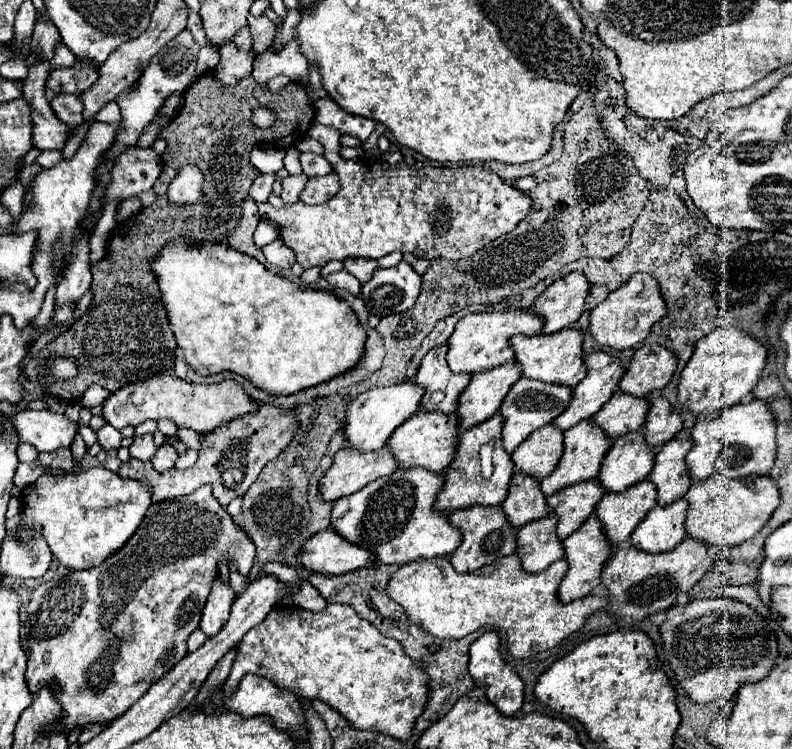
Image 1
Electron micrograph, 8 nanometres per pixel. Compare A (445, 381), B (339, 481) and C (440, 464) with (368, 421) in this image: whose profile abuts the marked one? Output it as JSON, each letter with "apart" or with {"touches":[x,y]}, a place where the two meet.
{"A":{"touches":[422,395]},"B":{"touches":[366,451]},"C":{"touches":[398,427]}}

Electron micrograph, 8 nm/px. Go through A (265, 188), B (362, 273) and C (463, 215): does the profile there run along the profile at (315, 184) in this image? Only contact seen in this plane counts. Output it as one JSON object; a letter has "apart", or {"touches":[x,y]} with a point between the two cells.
{"A":"apart","B":"apart","C":{"touches":[328,199]}}

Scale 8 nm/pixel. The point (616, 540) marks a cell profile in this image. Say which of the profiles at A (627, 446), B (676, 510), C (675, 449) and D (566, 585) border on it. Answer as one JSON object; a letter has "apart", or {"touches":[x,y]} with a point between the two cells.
{"A":{"touches":[627,488]},"B":{"touches":[640,521]},"C":{"touches":[655,489]},"D":{"touches":[603,530]}}

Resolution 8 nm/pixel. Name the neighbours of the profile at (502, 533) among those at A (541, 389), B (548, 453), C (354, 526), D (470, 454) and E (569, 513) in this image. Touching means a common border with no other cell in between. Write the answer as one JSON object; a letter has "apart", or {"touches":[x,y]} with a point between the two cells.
{"A":"apart","B":"apart","C":{"touches":[459,533]},"D":{"touches":[472,507]},"E":"apart"}

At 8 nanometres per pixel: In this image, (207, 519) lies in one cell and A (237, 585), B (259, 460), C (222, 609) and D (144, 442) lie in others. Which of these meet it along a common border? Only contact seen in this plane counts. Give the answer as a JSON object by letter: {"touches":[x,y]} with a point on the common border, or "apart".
{"A":{"touches":[237,570]},"B":{"touches":[193,491]},"C":{"touches":[206,601]},"D":"apart"}

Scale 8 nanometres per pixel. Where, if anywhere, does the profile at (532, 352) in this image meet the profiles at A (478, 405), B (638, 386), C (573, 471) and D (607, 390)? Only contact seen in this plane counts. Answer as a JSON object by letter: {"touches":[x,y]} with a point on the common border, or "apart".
{"A":{"touches":[520,367]},"B":"apart","C":"apart","D":{"touches":[585,372]}}

